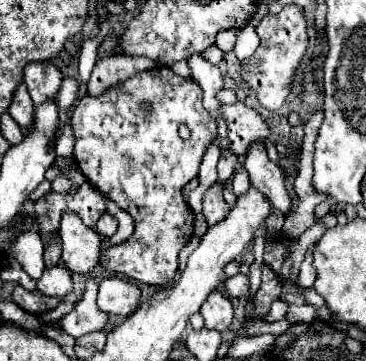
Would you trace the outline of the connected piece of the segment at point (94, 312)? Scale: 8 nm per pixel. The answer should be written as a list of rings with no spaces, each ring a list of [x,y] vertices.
[[[89,276],[83,298],[75,304],[75,308],[69,314],[57,320],[57,326],[73,338],[79,338],[87,332],[103,330],[103,326],[107,324],[107,314],[97,308],[95,298],[97,298],[97,282]]]

